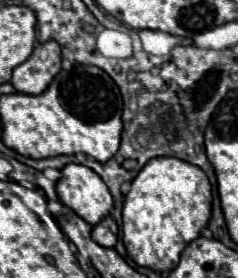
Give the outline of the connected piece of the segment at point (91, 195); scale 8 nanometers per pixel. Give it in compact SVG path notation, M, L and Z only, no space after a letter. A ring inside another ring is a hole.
M68 163L60 173L62 177L56 181L56 193L66 207L90 225L110 215L112 195L100 175L78 163Z

